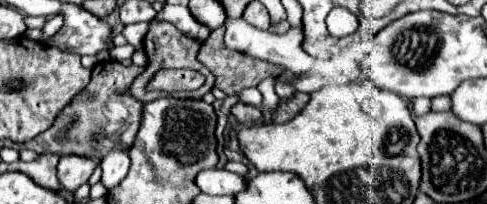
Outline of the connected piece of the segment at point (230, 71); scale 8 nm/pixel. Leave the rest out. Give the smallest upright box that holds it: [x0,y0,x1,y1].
[198,26,284,94]

